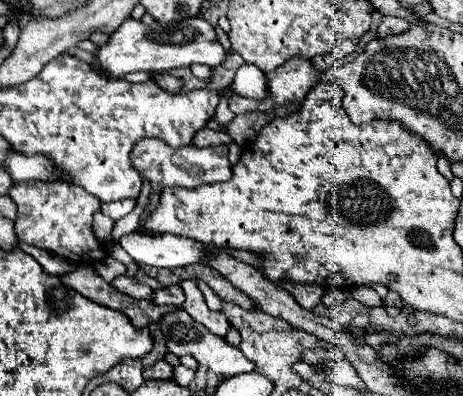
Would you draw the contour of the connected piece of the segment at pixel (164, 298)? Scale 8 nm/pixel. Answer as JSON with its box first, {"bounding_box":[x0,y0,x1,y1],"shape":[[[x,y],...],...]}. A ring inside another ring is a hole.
{"bounding_box":[154,285,186,307],"shape":[[[172,285],[172,287],[164,287],[164,289],[154,291],[154,303],[156,303],[156,305],[172,303],[172,305],[182,307],[184,299],[186,299],[186,297],[184,297],[184,291],[182,291],[180,285]]]}

